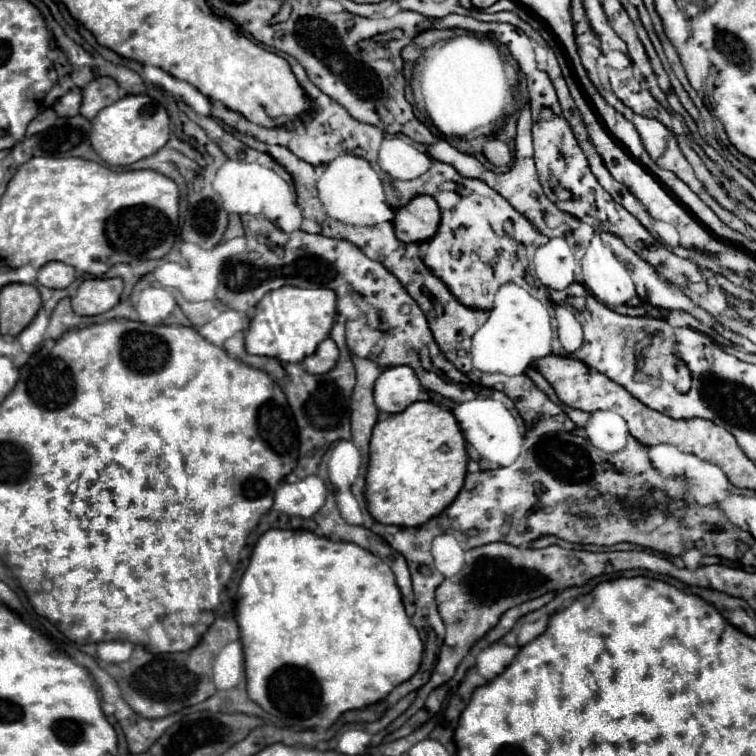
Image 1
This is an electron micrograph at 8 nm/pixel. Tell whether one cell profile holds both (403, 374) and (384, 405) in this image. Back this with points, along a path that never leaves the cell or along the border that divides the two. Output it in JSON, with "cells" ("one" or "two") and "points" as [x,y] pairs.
{"cells":"one","points":[[390,377]]}

